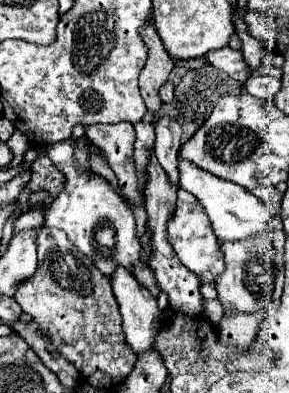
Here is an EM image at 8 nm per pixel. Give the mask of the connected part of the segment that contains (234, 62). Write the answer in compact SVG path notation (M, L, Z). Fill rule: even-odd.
M224 46L220 50L212 50L212 54L206 56L206 60L214 66L214 68L220 68L224 70L228 76L236 78L238 82L246 82L252 74L250 66L246 64L244 56L240 50L234 50L230 46Z

